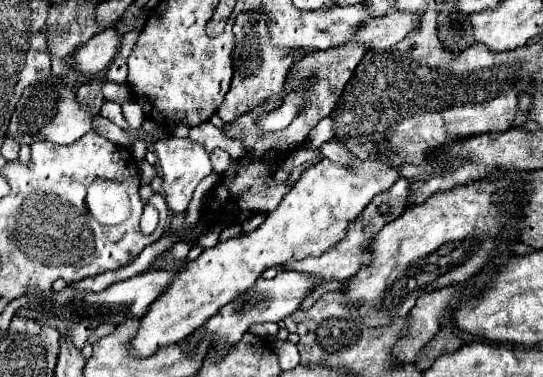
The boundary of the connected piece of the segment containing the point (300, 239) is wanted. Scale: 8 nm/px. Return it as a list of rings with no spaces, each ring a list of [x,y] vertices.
[[[350,156],[350,160],[352,164],[340,166],[322,158],[300,176],[278,208],[266,214],[266,220],[258,230],[218,242],[214,248],[206,248],[194,262],[190,262],[190,266],[184,264],[168,286],[170,290],[166,290],[142,318],[136,338],[130,342],[132,354],[150,356],[166,344],[176,344],[188,338],[224,304],[250,290],[266,268],[284,266],[286,262],[308,256],[322,256],[326,250],[342,242],[350,222],[362,214],[376,194],[386,192],[400,178],[400,168],[390,166],[380,158],[360,160]]]

